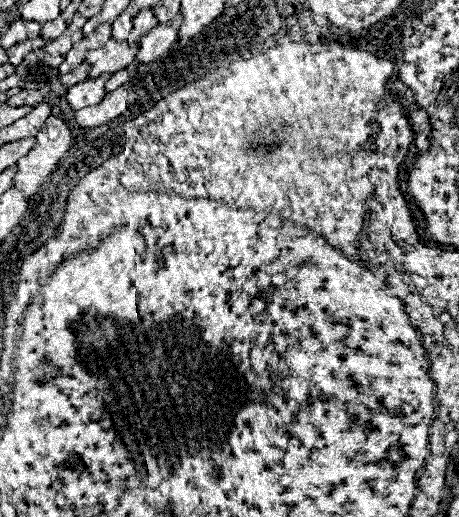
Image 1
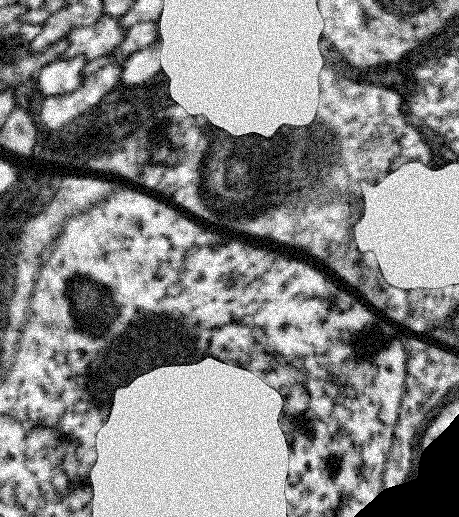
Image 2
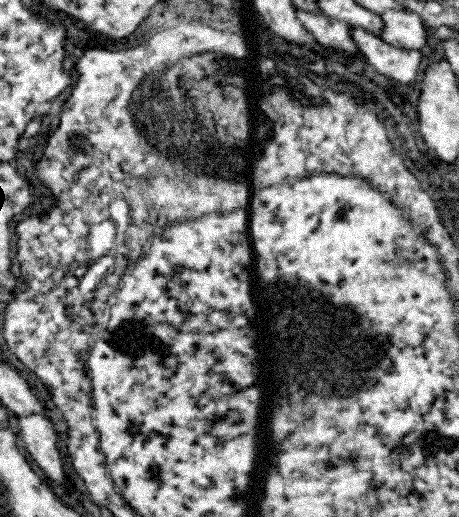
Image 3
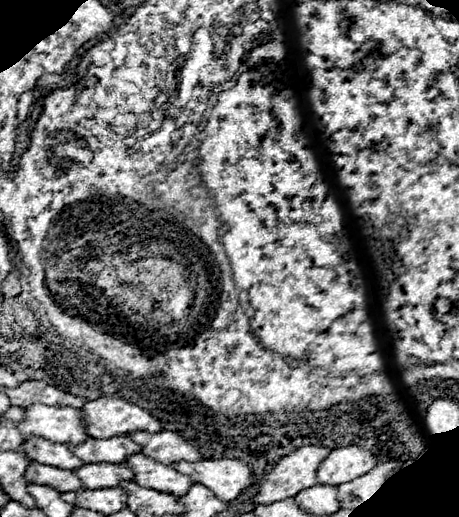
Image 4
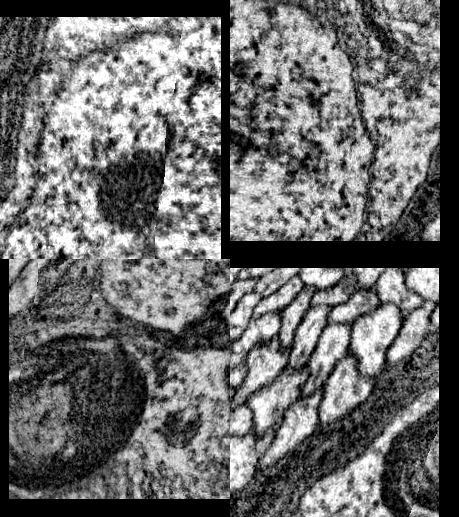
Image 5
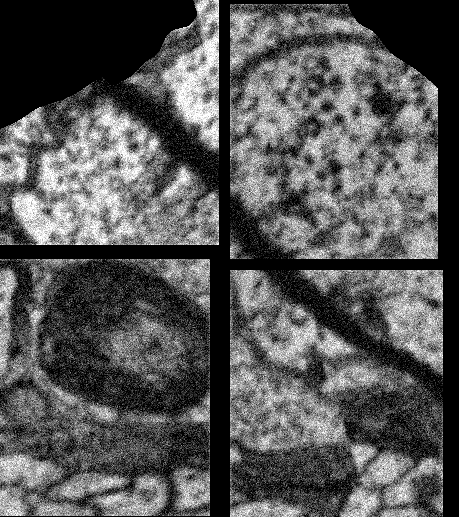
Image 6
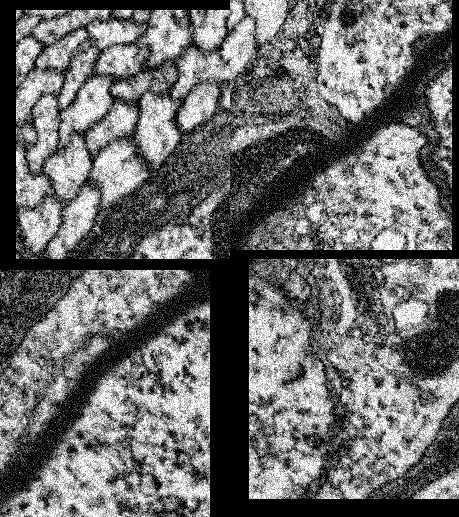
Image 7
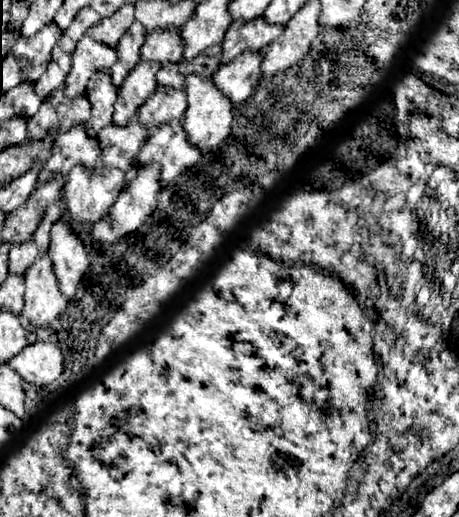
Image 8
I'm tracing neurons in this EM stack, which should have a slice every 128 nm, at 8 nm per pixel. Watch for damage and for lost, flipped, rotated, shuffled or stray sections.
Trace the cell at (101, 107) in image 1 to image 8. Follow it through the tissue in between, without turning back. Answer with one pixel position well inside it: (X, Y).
(89, 193)

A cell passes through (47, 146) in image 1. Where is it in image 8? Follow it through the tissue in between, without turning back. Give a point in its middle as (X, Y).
(68, 255)

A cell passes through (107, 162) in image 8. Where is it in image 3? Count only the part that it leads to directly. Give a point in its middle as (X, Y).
(341, 8)

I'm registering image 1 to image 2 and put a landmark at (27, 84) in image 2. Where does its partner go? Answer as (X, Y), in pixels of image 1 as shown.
(50, 108)

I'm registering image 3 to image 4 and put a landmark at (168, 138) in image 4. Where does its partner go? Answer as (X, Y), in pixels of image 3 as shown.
(130, 229)

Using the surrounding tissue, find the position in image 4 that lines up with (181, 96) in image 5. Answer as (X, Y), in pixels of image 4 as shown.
(325, 236)

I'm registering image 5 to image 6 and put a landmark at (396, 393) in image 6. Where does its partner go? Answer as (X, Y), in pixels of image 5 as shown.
(29, 107)

